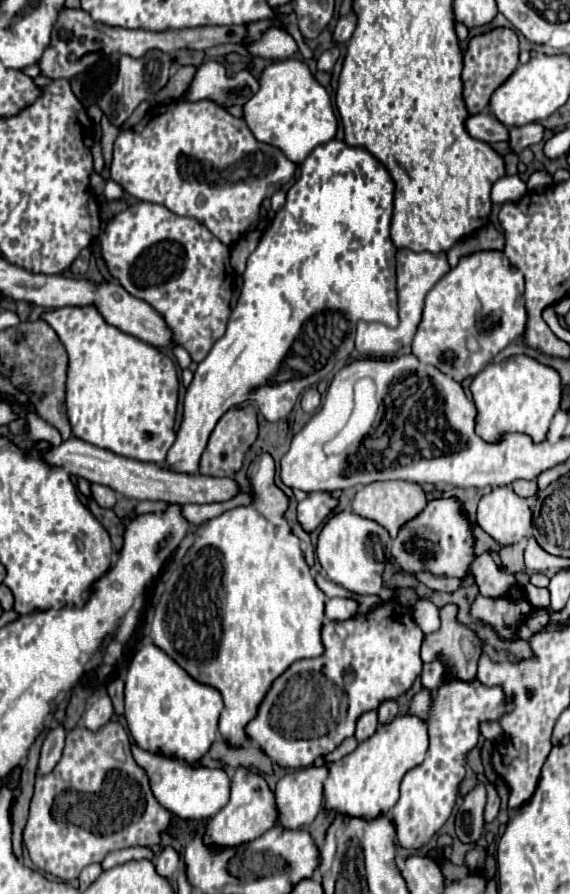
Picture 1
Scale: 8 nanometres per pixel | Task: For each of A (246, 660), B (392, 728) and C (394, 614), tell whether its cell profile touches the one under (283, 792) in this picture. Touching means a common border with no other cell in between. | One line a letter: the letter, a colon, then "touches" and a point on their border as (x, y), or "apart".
A: apart
B: touches (323, 784)
C: touches (301, 767)

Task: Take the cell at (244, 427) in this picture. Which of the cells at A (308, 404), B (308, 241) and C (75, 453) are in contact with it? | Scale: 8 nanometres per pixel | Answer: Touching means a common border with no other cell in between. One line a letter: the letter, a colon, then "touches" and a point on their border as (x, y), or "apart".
A: apart
B: touches (217, 422)
C: touches (215, 476)

